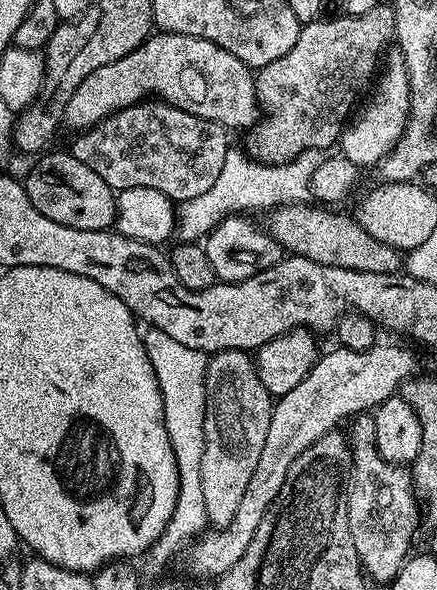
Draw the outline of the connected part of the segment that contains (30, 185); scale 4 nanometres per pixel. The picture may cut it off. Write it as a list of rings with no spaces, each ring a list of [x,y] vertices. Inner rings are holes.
[[[46,152],[38,156],[37,161],[23,177],[27,191],[27,199],[39,215],[47,215],[55,223],[63,223],[63,227],[79,227],[79,231],[99,231],[109,229],[117,219],[117,193],[110,185],[103,183],[87,163],[79,163],[72,152]]]

